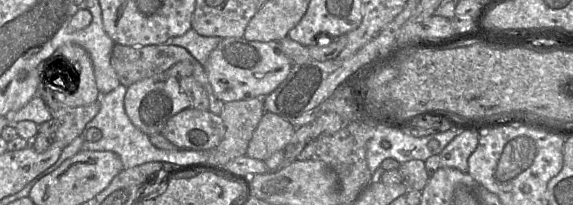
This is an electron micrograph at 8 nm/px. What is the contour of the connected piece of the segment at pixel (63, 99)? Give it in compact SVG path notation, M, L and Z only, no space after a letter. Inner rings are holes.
M66 43L54 52L50 61L56 62L48 74L44 73L44 79L53 84L57 76L54 71L60 69L65 73L63 84L69 84L73 89L57 89L53 91L43 86L42 99L49 109L74 108L85 106L98 101L103 94L99 91L94 67L90 55L81 46L74 43ZM56 58L59 58L56 60Z

